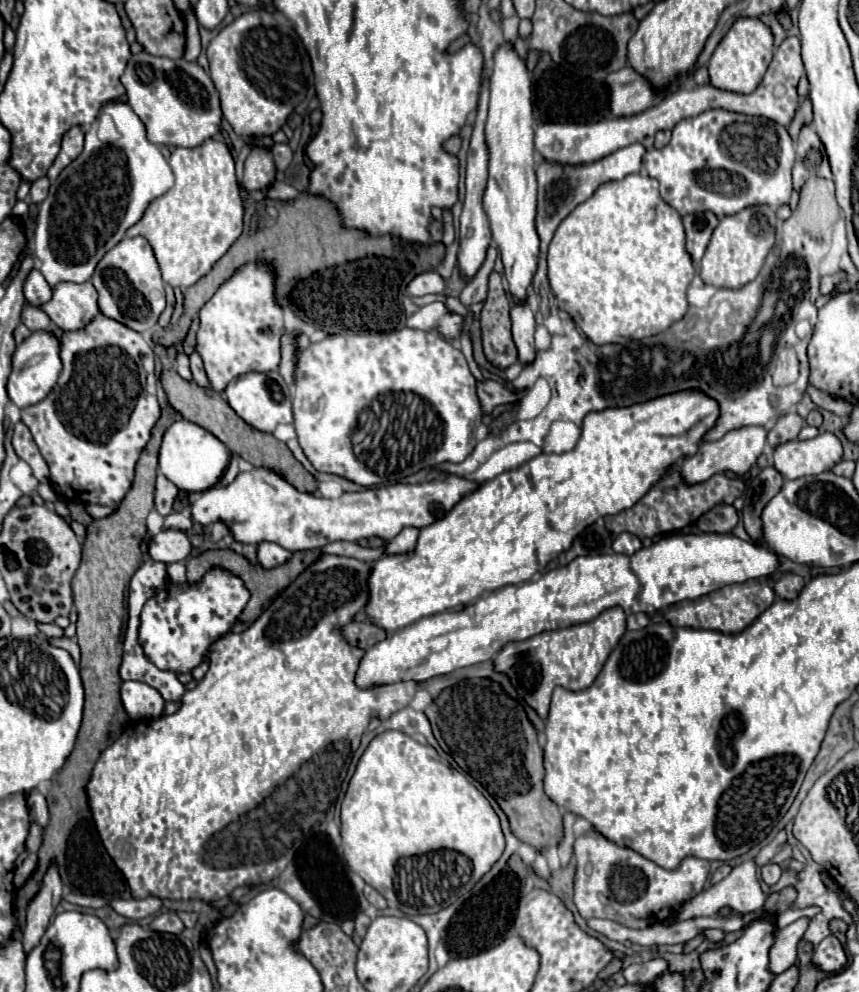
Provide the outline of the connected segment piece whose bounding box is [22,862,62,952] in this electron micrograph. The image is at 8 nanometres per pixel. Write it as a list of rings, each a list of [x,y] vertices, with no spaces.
[[[50,862],[38,894],[28,902],[28,908],[26,908],[26,926],[24,926],[24,938],[22,938],[26,952],[40,942],[60,898],[62,898],[62,880],[58,874],[58,866]]]

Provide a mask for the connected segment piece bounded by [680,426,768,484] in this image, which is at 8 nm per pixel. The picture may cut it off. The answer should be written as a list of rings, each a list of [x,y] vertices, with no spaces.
[[[742,426],[742,428],[734,428],[734,430],[726,432],[720,440],[702,442],[694,456],[688,456],[688,458],[684,458],[680,462],[680,472],[682,472],[684,482],[688,482],[688,484],[704,482],[712,474],[726,472],[726,470],[730,470],[730,472],[734,472],[738,476],[746,474],[750,470],[750,466],[762,454],[762,448],[764,448],[764,442],[766,442],[766,434],[768,434],[768,428],[764,428],[764,426]]]

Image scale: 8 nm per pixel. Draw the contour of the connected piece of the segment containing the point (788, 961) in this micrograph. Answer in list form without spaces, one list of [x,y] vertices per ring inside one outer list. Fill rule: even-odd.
[[[798,918],[790,926],[780,928],[776,932],[776,942],[770,950],[770,970],[772,972],[780,974],[796,962],[796,944],[804,936],[808,924],[810,924],[810,918]]]

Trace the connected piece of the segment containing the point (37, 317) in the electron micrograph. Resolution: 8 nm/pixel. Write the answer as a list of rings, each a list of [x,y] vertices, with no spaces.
[[[24,306],[24,310],[22,310],[22,322],[24,322],[32,332],[36,332],[36,330],[46,330],[46,328],[52,324],[52,320],[48,318],[48,314],[42,312],[40,308],[34,308],[34,306]]]

